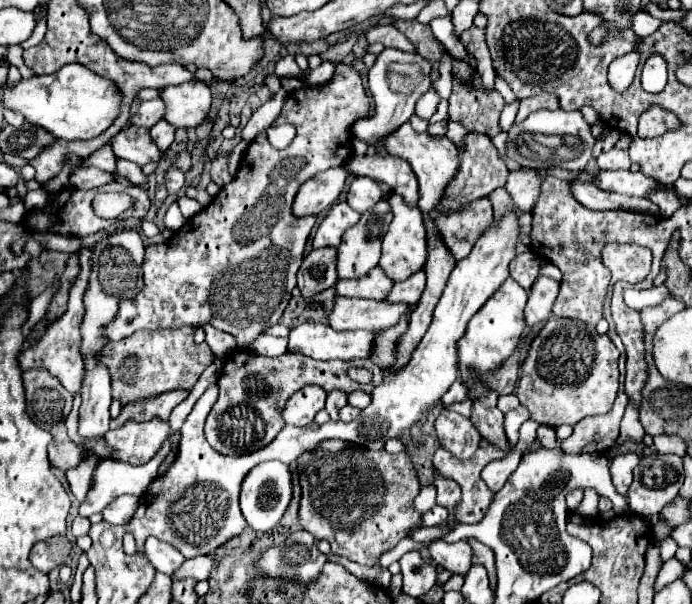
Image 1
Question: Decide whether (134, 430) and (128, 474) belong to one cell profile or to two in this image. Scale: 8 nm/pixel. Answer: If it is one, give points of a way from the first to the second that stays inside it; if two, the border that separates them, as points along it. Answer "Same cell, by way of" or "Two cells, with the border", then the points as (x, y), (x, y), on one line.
Two cells, with the border (112, 456), (116, 460), (126, 461), (131, 465), (145, 465), (145, 463), (148, 463), (155, 457), (166, 440), (170, 438)

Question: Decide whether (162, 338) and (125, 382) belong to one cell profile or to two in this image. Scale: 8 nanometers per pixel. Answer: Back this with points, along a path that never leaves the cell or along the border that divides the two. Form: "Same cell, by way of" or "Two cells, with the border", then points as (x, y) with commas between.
Same cell, by way of (151, 367)

